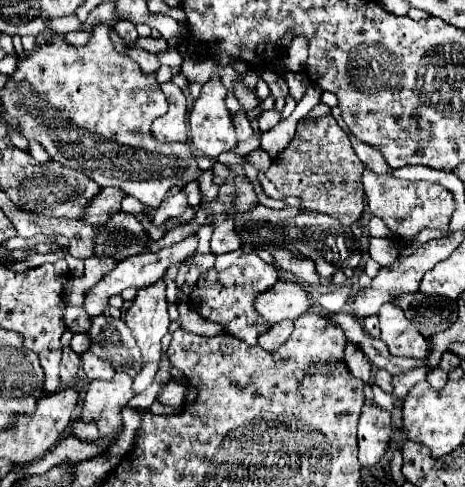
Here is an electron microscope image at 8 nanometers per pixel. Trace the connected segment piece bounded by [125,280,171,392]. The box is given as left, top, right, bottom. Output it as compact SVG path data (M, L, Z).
M159 280L157 284L149 286L149 288L141 288L137 298L133 300L131 308L127 310L125 314L125 324L131 328L139 348L143 350L143 358L145 358L145 368L137 374L135 378L135 392L143 392L155 378L155 372L157 372L157 366L159 366L159 360L161 360L161 338L167 334L169 330L169 314L167 314L167 298L165 298L165 282Z

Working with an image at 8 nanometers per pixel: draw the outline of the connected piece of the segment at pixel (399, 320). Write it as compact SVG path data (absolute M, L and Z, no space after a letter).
M383 304L379 310L381 340L389 346L393 356L423 360L429 352L425 336L405 318L403 310L395 304Z

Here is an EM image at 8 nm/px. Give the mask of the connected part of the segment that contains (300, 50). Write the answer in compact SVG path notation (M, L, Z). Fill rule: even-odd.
M305 36L293 38L293 42L285 50L283 64L291 72L303 72L305 70L305 60L307 60L307 38Z

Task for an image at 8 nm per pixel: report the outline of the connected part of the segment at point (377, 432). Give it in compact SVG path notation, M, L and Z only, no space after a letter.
M365 402L359 418L359 462L363 468L375 466L387 452L391 440L391 414Z

